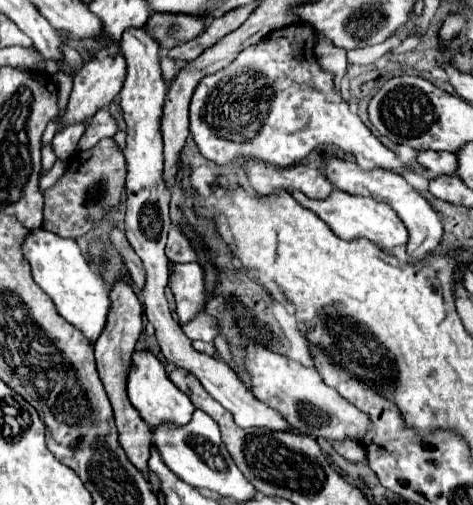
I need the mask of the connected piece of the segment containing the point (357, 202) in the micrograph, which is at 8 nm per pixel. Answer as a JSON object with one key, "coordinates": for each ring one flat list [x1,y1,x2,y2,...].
{"coordinates":[[333,190,333,194,327,200,307,200,307,196,303,196,301,192,291,192,295,196,295,200,303,206,307,206,309,210,313,210,339,238,343,240,357,240,357,238,365,238,373,244,377,244,381,250,385,252,393,252,397,246,407,246,409,240,409,232,405,228,405,224,399,220,399,216,383,202,377,202,373,198,365,198,365,196,351,196,347,192,341,190]]}

